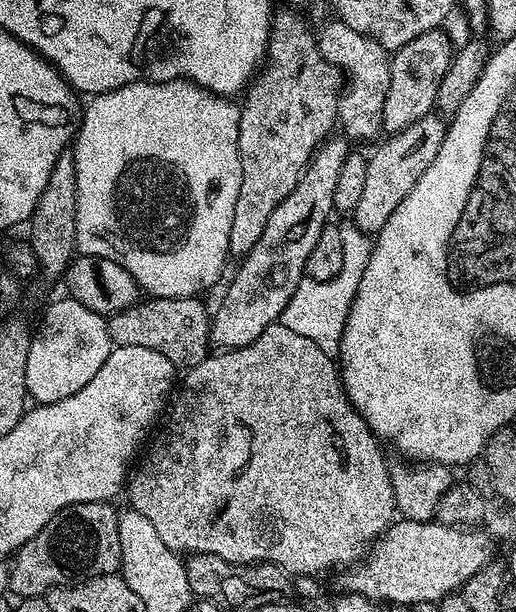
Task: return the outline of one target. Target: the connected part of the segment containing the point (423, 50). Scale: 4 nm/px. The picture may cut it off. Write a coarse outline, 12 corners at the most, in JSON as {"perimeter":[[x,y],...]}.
{"perimeter":[[441,29],[392,52],[386,132],[436,108],[453,44]]}

